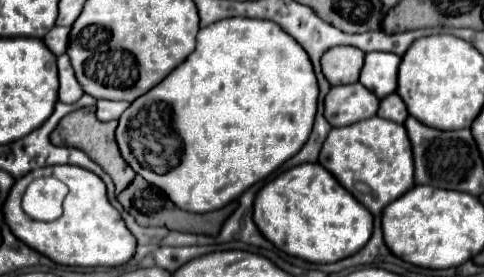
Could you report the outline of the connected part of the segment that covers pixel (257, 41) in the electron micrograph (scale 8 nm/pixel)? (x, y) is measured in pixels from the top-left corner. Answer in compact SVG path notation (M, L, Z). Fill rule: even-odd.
M225 18L199 30L197 48L185 60L185 64L175 68L165 80L161 80L145 96L137 98L123 112L117 128L117 144L127 164L149 184L157 184L157 188L161 188L181 210L199 214L213 212L237 200L247 188L267 178L277 166L281 166L287 158L295 156L303 148L313 128L317 96L319 86L307 52L279 24L257 18ZM155 102L165 102L173 108L175 128L171 130L181 138L181 154L171 156L165 154L165 148L157 150L157 162L153 162L157 166L149 166L145 162L147 158L139 160L133 154L129 140L133 138L131 124L137 114L143 108L147 110L147 106L151 108Z

